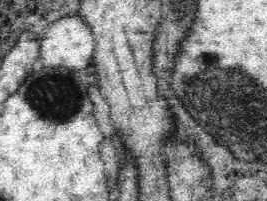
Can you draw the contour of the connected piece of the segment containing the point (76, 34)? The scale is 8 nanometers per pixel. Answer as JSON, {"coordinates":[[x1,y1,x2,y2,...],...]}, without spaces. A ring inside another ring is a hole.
{"coordinates":[[65,17,46,28,41,43,41,70,79,72,92,66,95,41,79,17]]}

